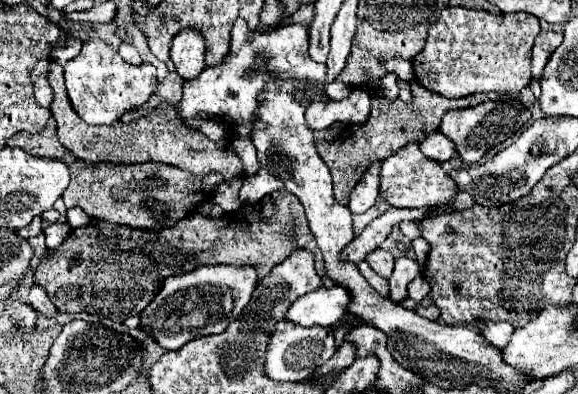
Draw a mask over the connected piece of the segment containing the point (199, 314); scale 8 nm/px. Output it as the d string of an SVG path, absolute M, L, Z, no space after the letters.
M215 264L169 276L163 282L159 294L141 312L141 328L147 330L147 334L153 336L165 350L179 350L189 340L223 332L231 320L239 318L251 298L255 284L257 272L251 266L235 268Z

